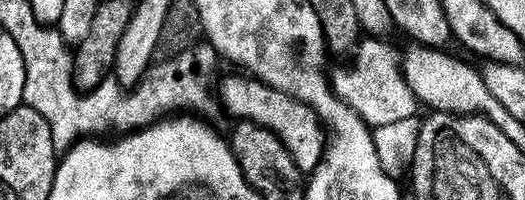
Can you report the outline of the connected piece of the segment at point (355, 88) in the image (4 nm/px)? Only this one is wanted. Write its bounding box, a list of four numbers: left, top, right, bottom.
[329,40,419,129]

